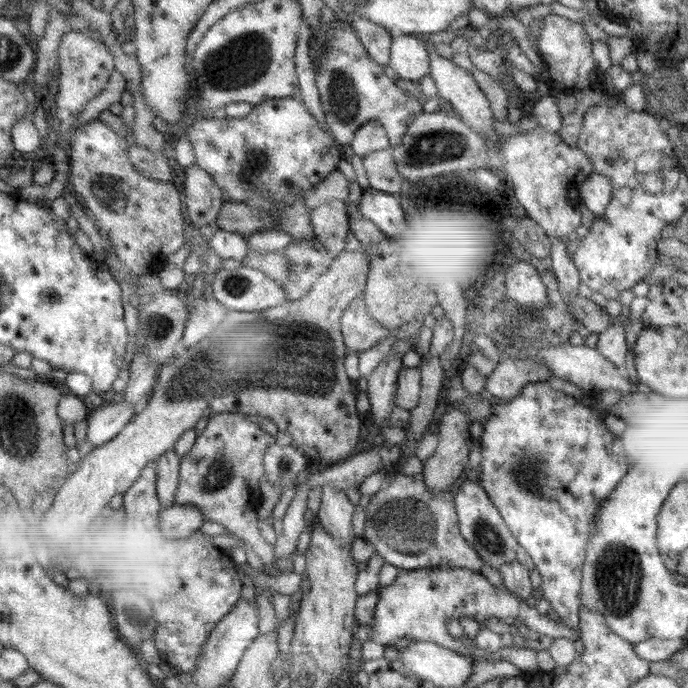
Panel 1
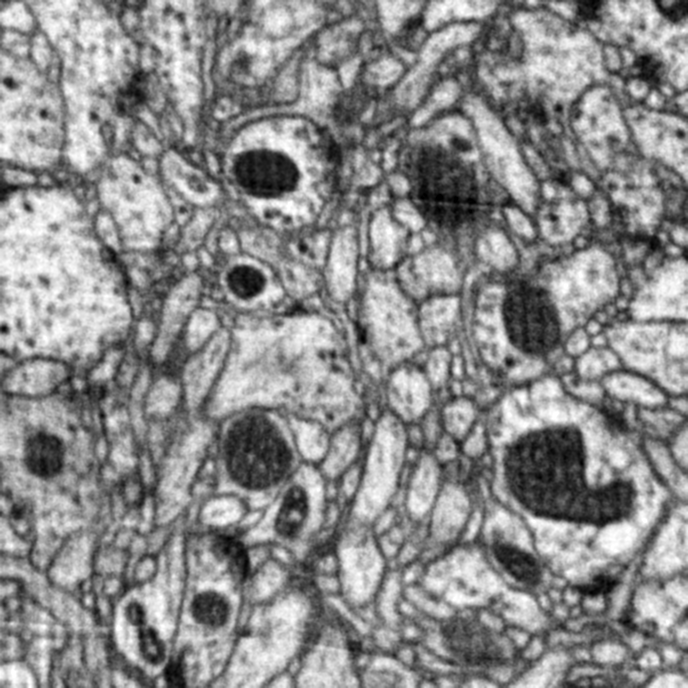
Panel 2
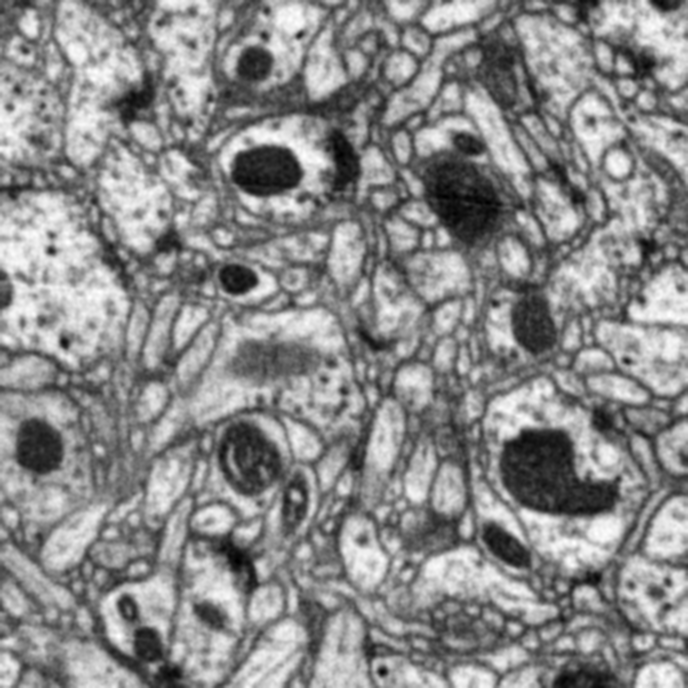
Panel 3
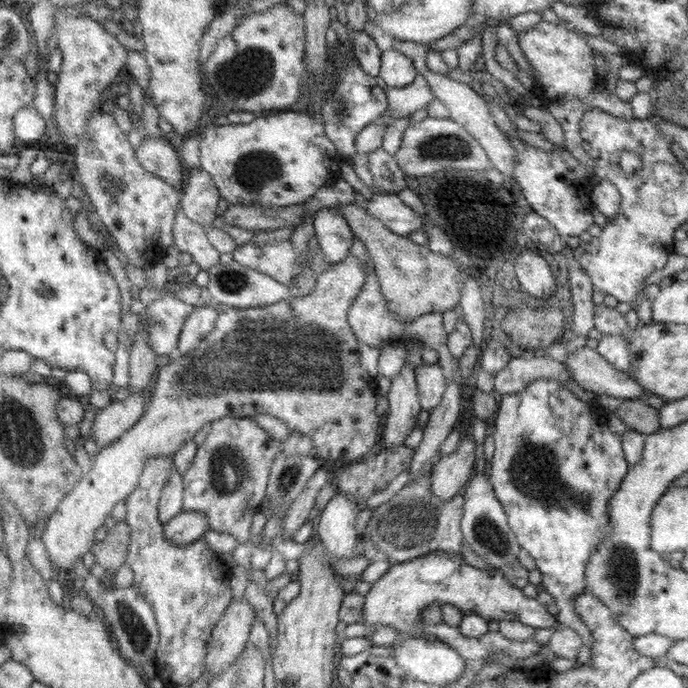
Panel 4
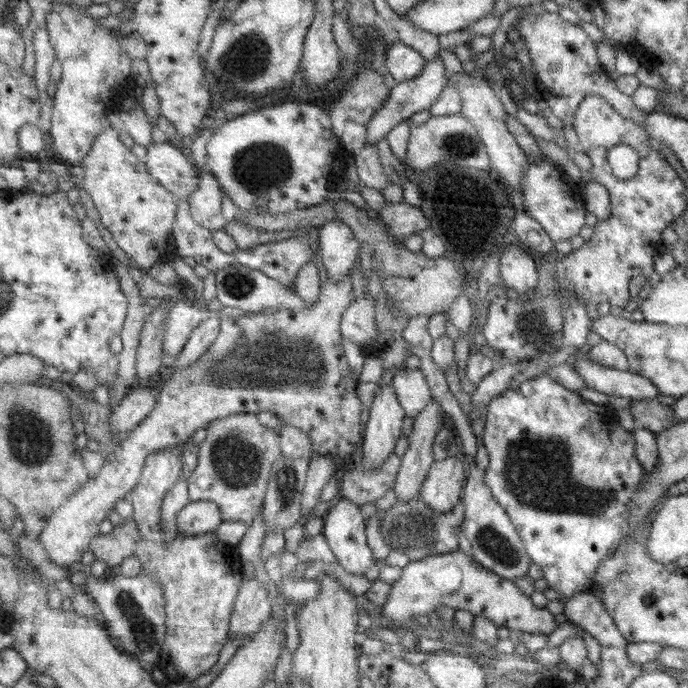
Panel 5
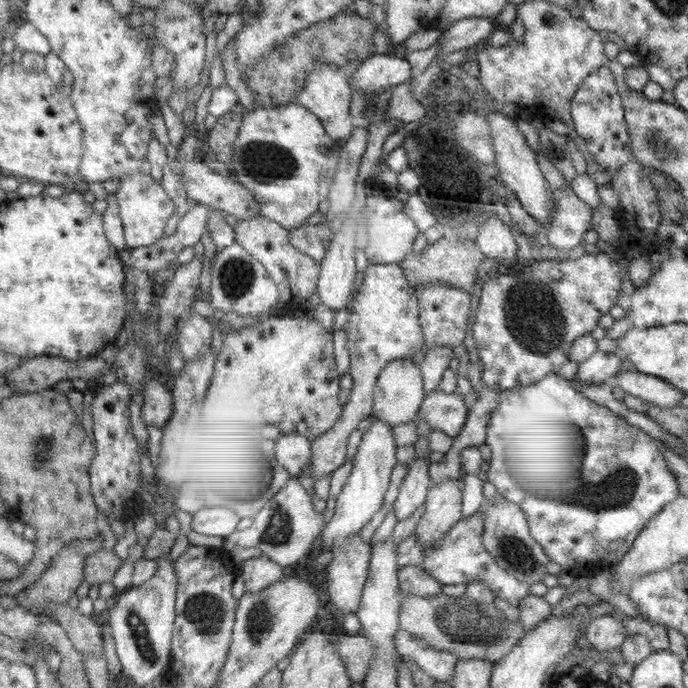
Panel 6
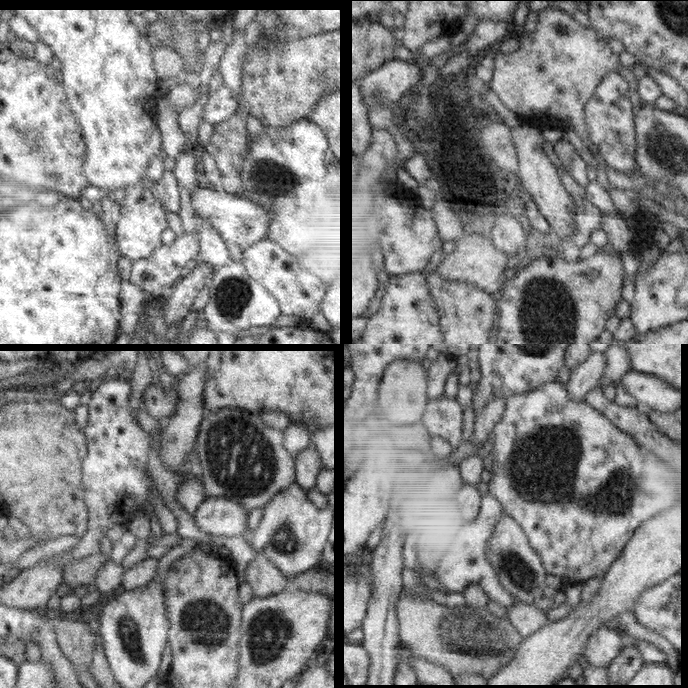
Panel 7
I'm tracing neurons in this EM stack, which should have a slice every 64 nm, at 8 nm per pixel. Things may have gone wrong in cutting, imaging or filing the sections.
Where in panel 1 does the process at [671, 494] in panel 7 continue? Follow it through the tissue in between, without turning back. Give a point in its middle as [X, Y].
[548, 462]

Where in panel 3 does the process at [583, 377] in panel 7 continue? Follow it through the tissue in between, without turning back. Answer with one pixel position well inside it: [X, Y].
[593, 359]

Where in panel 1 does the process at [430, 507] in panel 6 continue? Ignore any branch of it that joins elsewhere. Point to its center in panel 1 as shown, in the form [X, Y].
[448, 463]

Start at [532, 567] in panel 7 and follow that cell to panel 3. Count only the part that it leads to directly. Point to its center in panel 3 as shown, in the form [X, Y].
[499, 533]

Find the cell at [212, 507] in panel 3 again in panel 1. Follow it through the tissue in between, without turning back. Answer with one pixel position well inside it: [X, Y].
[180, 521]

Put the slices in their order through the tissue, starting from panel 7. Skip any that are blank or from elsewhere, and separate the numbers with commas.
7, 6, 2, 3, 5, 4, 1

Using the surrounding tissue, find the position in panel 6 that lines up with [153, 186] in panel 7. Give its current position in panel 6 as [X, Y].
[159, 177]

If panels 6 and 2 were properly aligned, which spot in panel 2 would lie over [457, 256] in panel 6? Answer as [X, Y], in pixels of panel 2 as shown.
[454, 258]

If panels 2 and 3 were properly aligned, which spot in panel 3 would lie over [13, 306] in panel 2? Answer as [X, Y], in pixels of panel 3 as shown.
[17, 301]

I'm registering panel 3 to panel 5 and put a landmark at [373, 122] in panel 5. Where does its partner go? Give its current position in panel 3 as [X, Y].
[373, 123]

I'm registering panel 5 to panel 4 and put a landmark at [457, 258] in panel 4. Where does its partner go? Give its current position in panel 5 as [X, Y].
[446, 263]

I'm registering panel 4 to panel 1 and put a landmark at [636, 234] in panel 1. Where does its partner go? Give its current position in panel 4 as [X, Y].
[648, 233]

